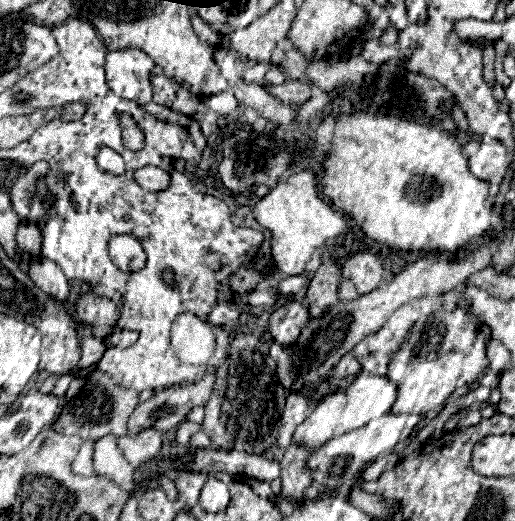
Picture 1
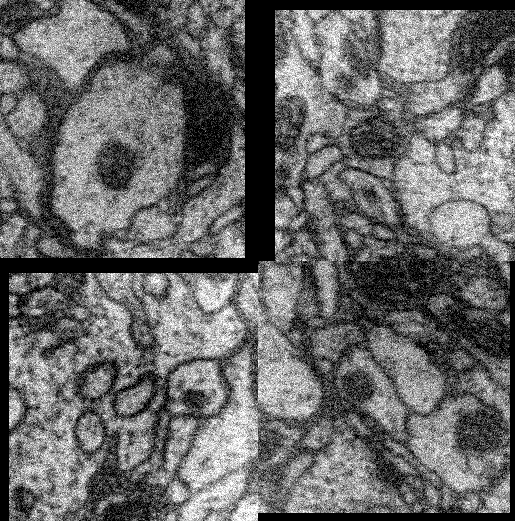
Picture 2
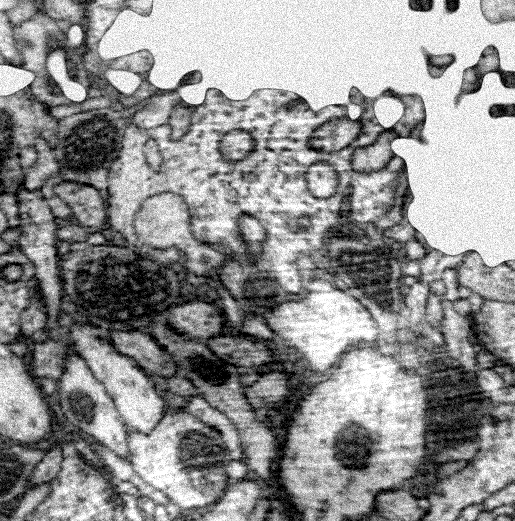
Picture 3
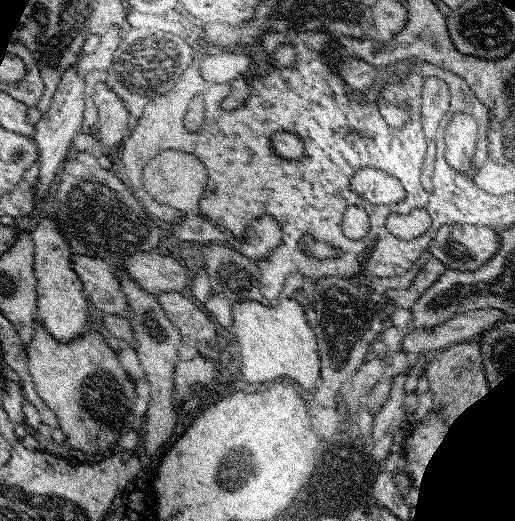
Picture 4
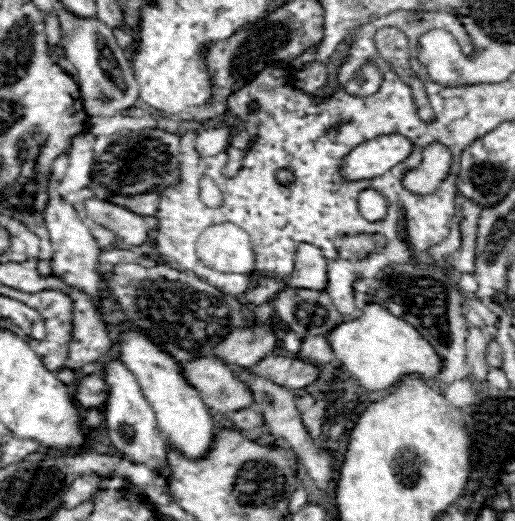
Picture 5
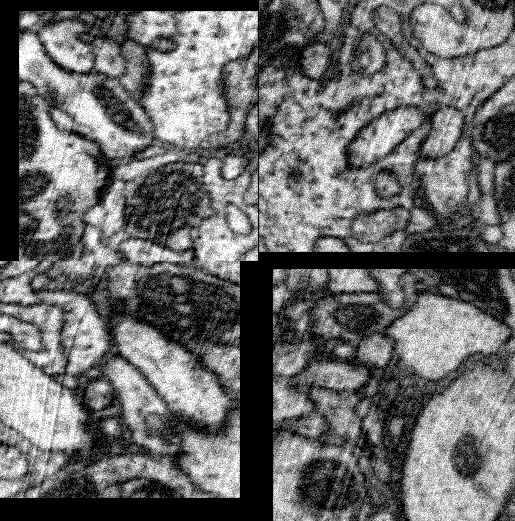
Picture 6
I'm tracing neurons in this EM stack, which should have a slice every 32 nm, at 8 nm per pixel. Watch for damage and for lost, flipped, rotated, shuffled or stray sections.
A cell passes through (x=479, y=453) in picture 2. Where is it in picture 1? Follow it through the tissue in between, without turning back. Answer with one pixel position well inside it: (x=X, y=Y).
(x=443, y=352)

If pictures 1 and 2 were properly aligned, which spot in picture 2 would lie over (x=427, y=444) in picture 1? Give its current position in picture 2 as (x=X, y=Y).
(x=383, y=461)

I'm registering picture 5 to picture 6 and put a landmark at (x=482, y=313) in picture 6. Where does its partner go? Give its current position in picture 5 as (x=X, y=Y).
(x=423, y=339)

